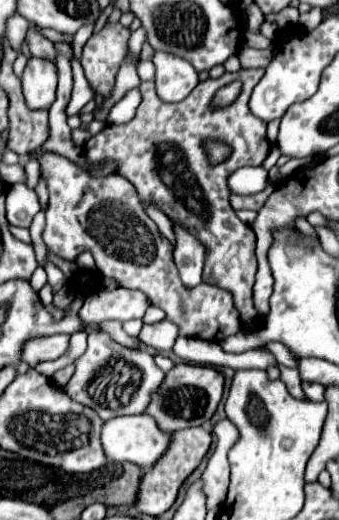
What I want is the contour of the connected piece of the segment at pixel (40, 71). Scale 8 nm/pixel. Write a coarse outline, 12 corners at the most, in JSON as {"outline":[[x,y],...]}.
{"outline":[[30,57],[22,75],[30,109],[56,97],[56,65]]}

